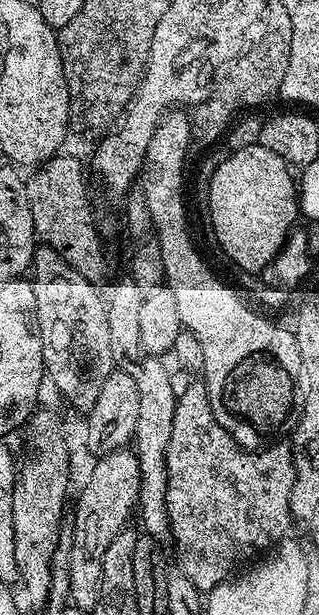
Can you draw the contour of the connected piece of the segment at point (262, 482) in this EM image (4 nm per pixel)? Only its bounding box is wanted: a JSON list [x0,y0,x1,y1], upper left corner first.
[167,382,296,593]

